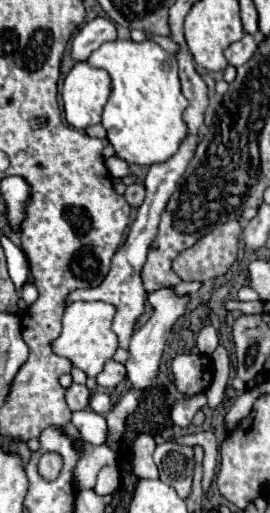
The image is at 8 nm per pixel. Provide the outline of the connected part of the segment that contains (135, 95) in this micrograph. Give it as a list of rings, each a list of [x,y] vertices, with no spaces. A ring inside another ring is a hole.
[[[115,40],[97,48],[87,64],[111,74],[113,90],[103,108],[101,124],[107,130],[107,140],[115,154],[127,164],[139,166],[153,166],[177,154],[187,136],[183,120],[187,100],[181,92],[175,56],[151,40]]]

